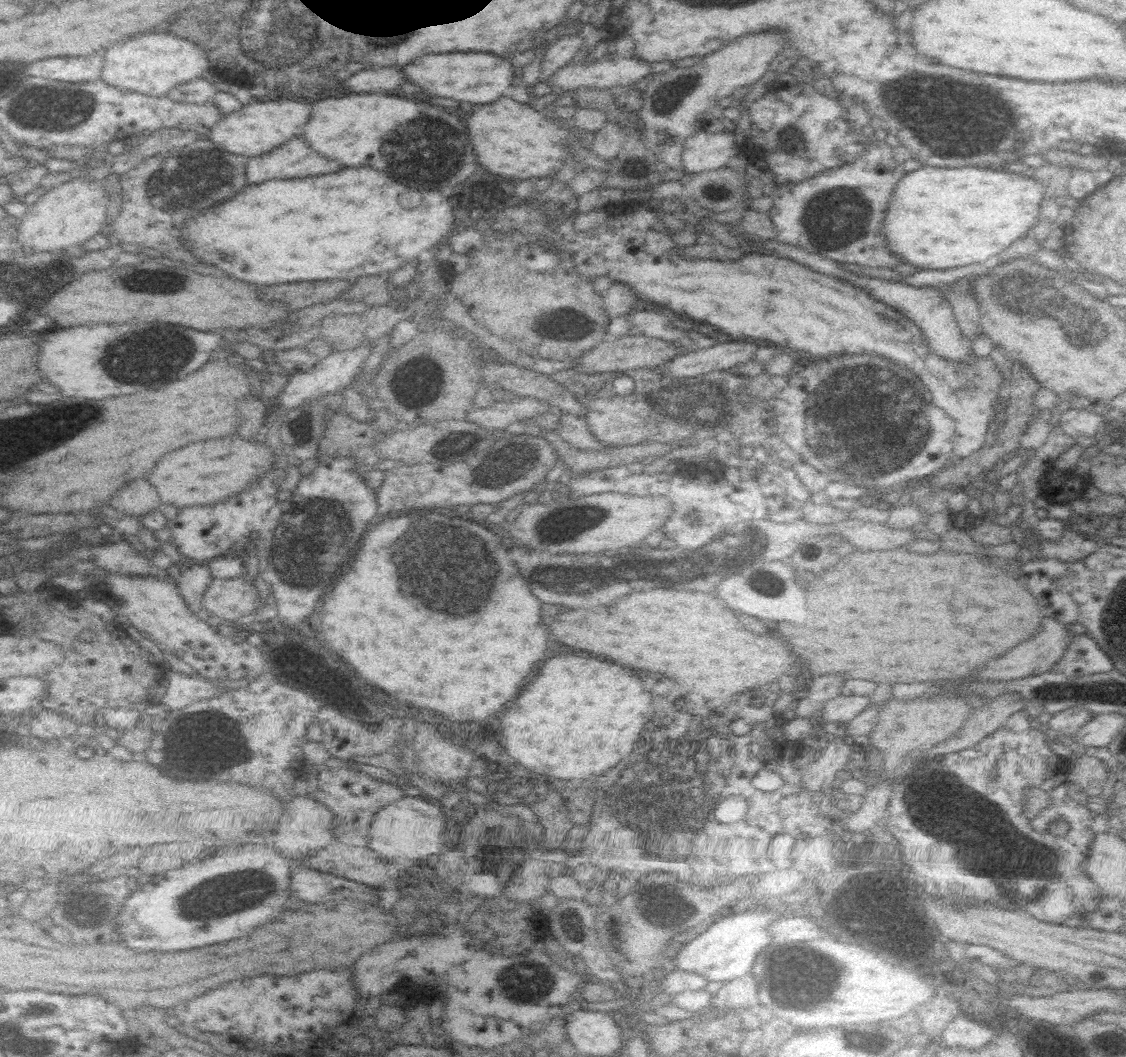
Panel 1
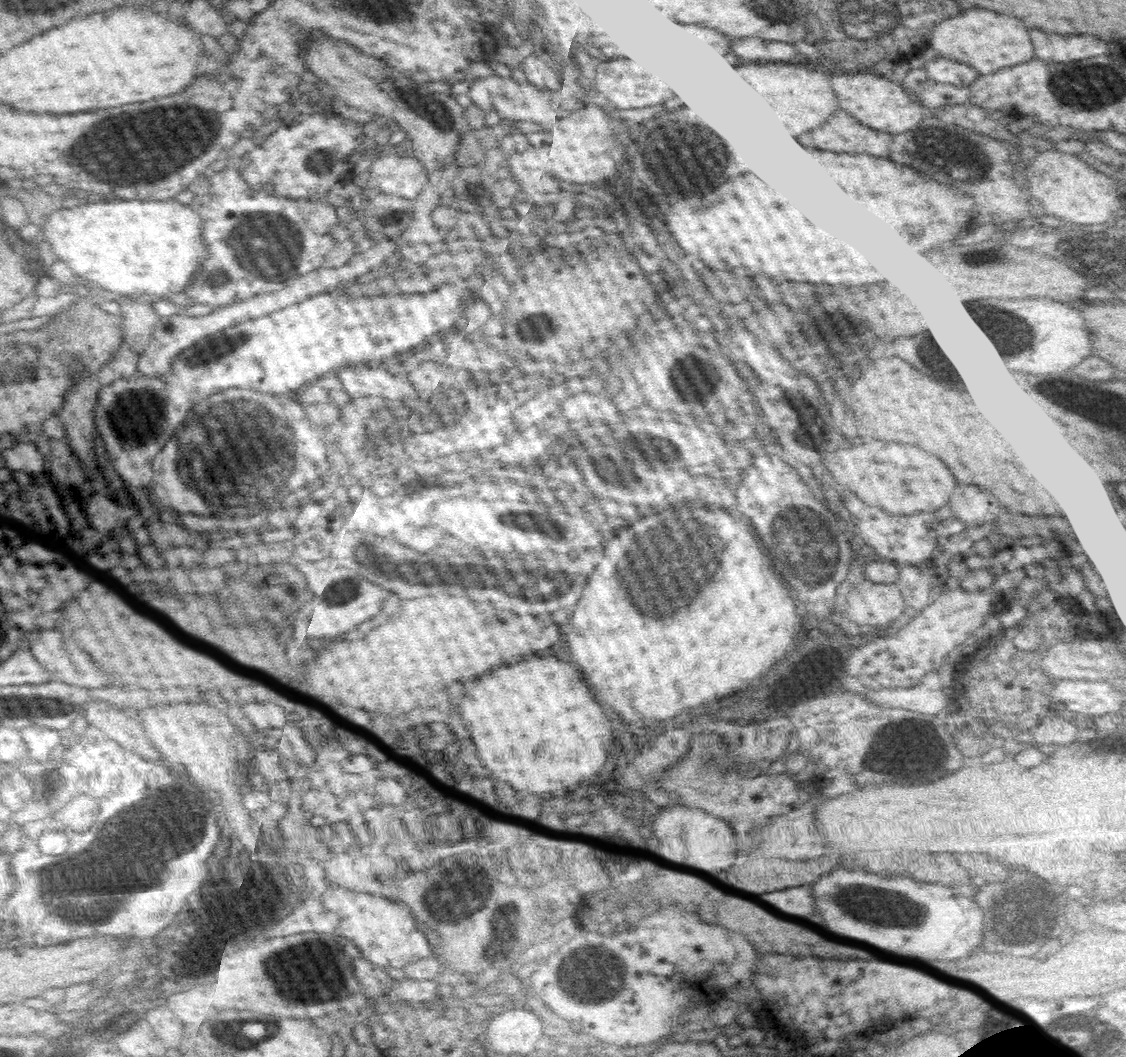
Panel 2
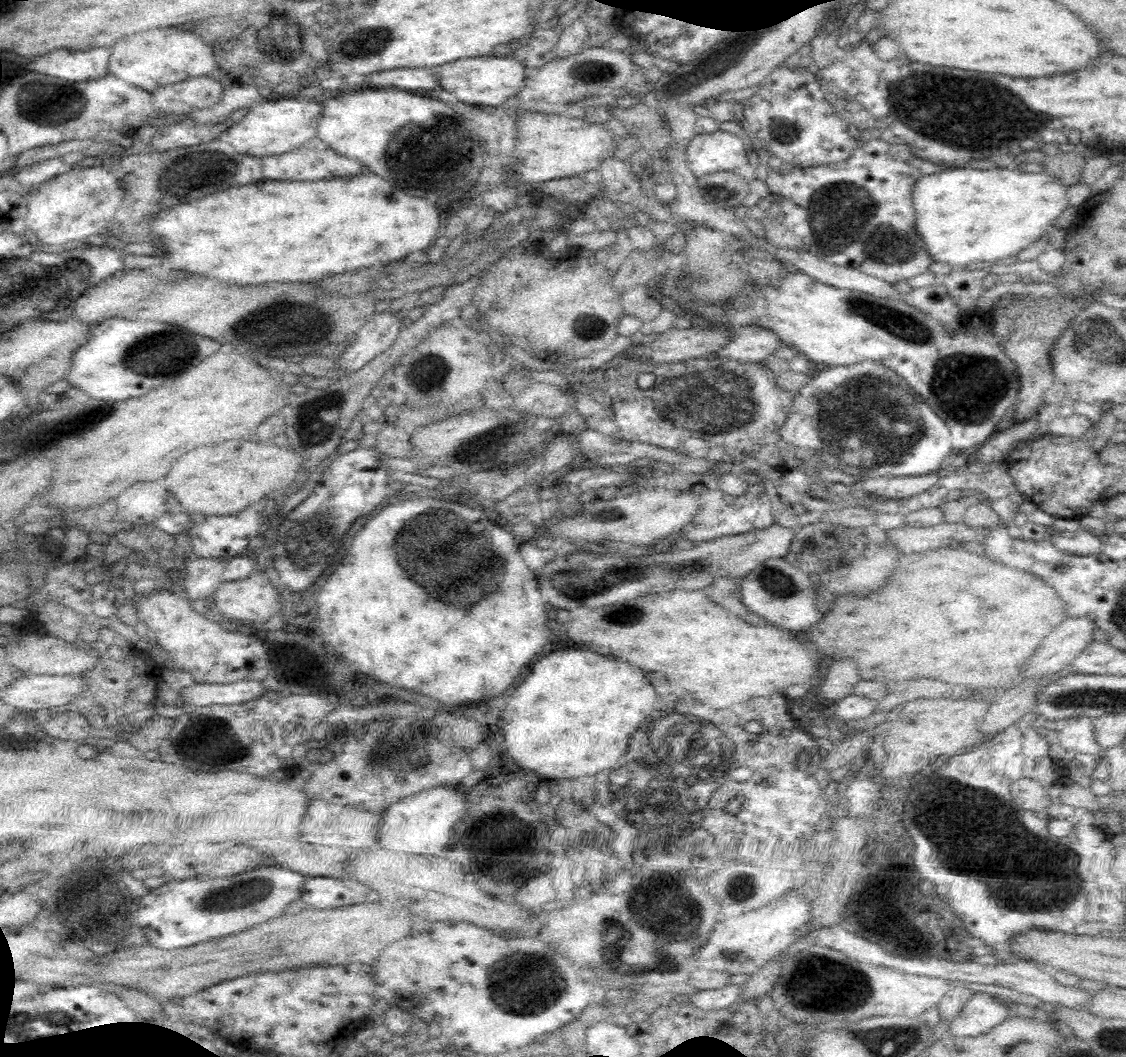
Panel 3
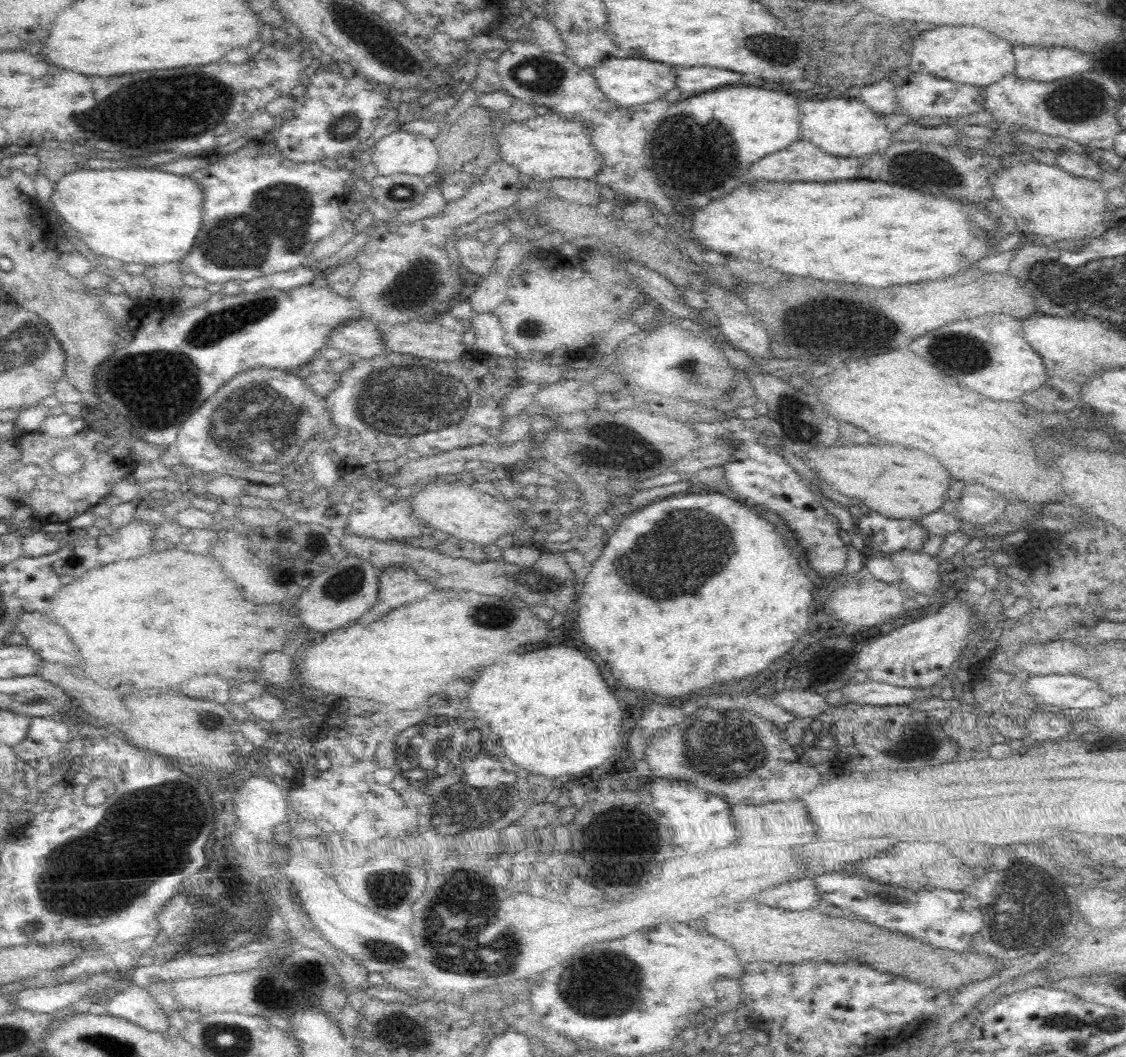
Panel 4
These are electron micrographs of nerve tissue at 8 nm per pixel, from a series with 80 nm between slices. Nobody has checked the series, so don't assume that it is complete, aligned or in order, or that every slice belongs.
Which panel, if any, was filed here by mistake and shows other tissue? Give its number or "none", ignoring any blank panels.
none

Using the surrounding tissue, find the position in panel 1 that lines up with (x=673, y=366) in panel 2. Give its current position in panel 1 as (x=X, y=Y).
(x=444, y=365)

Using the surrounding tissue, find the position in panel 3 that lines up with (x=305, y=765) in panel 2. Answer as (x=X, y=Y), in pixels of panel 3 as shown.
(x=819, y=781)

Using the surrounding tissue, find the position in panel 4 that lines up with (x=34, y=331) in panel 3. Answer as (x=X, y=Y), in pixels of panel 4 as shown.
(x=1091, y=331)

